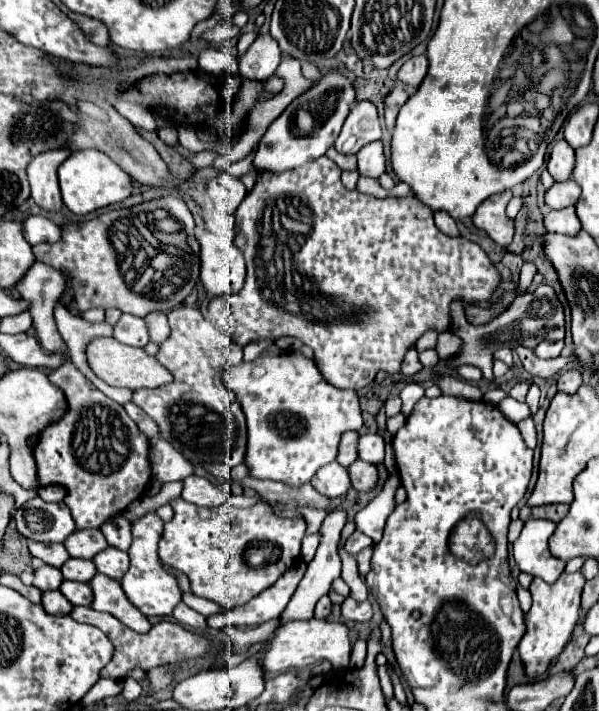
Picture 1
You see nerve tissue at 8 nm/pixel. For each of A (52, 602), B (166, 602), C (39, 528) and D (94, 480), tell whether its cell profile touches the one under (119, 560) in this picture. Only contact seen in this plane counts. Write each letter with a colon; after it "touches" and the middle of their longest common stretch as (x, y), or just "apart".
A: apart
B: touches (129, 565)
C: apart
D: apart

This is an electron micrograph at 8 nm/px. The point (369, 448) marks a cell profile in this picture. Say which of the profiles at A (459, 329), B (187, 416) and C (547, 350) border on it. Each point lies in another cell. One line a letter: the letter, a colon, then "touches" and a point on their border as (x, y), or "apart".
A: apart
B: apart
C: apart

